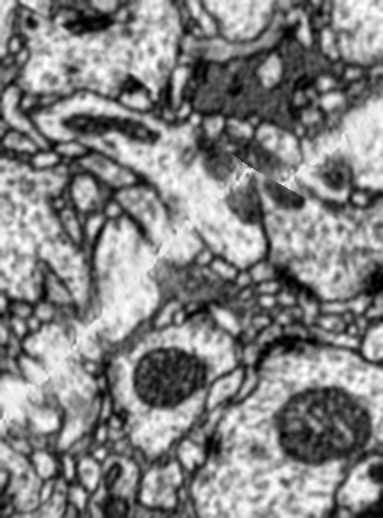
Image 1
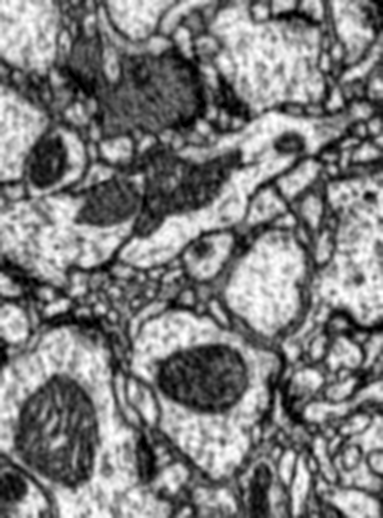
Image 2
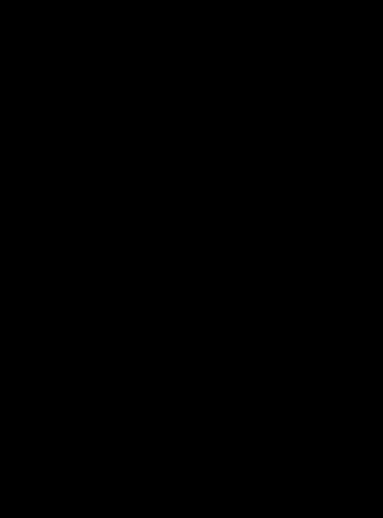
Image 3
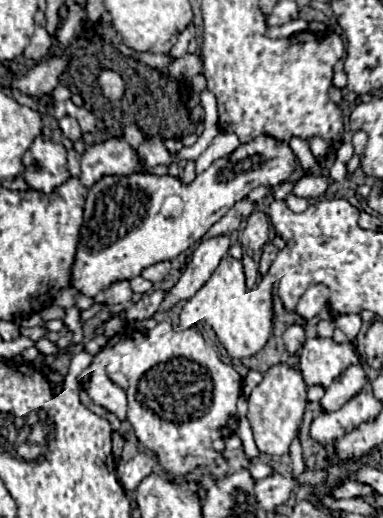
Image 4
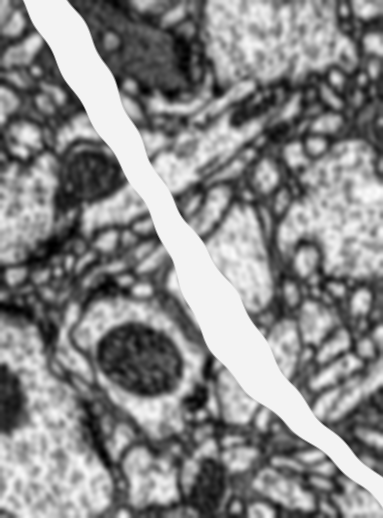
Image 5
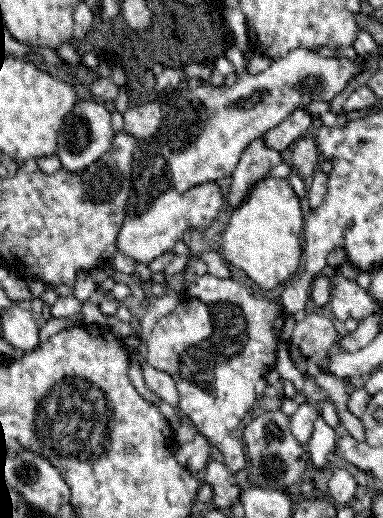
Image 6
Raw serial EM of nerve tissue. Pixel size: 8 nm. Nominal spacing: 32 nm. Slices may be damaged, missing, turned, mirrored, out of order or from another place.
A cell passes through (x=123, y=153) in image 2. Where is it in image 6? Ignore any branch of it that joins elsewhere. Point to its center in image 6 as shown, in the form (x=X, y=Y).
(x=144, y=121)

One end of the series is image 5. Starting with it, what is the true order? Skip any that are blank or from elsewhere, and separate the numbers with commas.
5, 4, 1, 6, 2

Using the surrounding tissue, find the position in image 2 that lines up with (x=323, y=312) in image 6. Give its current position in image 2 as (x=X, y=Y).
(x=318, y=362)

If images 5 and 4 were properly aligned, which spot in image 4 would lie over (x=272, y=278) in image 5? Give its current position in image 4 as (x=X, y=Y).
(x=270, y=321)

